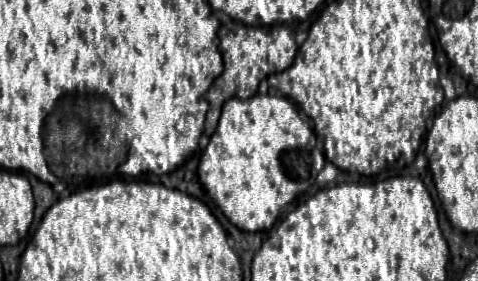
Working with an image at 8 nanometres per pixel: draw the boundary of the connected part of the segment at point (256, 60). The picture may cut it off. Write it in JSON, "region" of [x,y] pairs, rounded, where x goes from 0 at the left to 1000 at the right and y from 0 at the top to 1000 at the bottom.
{"region":[[[483,78],[462,100],[458,135],[462,135],[458,178],[471,214],[471,249],[433,327],[433,356],[441,384],[429,427],[429,477],[441,477],[450,463],[462,384],[475,356],[487,356],[487,349],[517,356],[533,342],[546,285],[559,278],[563,256],[588,256],[605,242],[626,178],[605,93],[592,93],[592,85],[588,93],[513,93],[504,78]]]}

